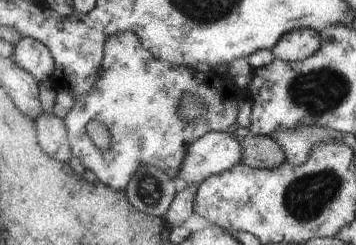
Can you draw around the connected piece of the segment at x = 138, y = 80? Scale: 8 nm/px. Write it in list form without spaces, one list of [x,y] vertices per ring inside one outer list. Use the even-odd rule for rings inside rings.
[[[125,31],[116,33],[108,39],[96,88],[88,96],[77,100],[73,109],[62,120],[66,123],[69,132],[72,152],[81,160],[81,163],[97,175],[98,181],[116,190],[125,190],[133,179],[134,173],[139,172],[143,165],[160,167],[169,175],[177,176],[191,145],[200,137],[206,136],[209,132],[234,134],[239,129],[237,113],[239,113],[241,100],[249,100],[248,93],[237,87],[230,75],[218,75],[214,71],[208,74],[189,66],[174,66],[168,61],[156,58],[151,50],[143,45],[141,37],[135,31]],[[185,92],[202,97],[208,107],[208,112],[195,122],[189,123],[179,117],[179,106]],[[93,120],[103,122],[108,127],[112,135],[109,149],[97,147],[91,139],[88,125]]]

